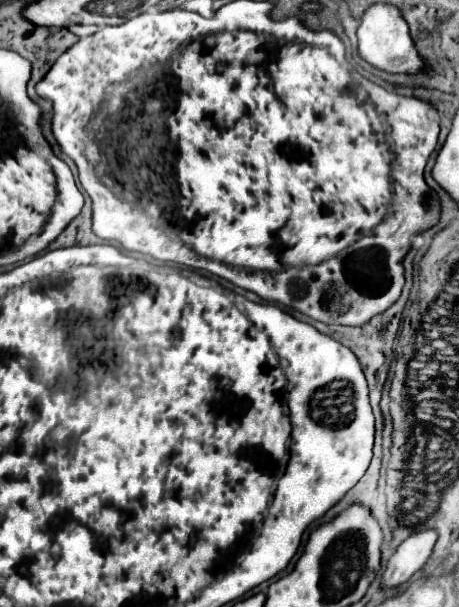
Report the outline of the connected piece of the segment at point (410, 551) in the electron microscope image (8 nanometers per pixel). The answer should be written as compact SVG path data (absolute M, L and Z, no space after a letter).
M432 529L422 533L412 533L408 539L404 539L402 545L396 549L396 553L390 557L380 579L380 587L396 589L402 583L406 583L416 571L424 567L424 563L432 553L434 543L436 543L436 531Z

